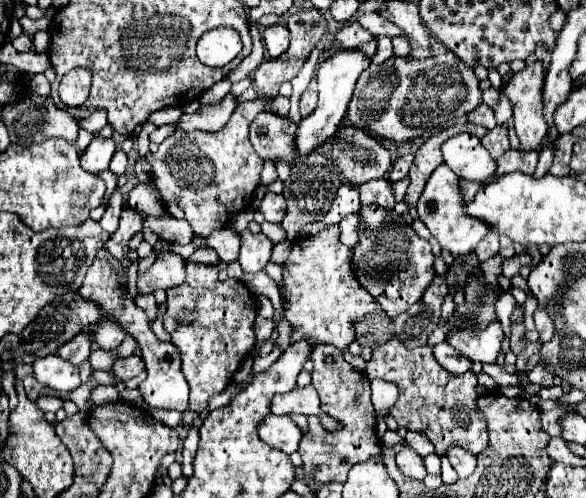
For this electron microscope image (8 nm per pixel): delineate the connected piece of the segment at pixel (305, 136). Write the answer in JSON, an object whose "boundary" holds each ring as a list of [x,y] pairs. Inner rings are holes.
{"boundary":[[[343,49],[333,53],[329,59],[321,61],[317,67],[317,85],[319,85],[319,103],[315,107],[315,111],[301,119],[299,129],[297,129],[297,149],[299,155],[309,155],[317,145],[321,145],[321,141],[329,139],[337,127],[341,125],[341,119],[347,111],[347,103],[353,95],[357,77],[361,75],[361,71],[365,71],[371,65],[371,57],[367,57],[363,51],[359,49]]]}

